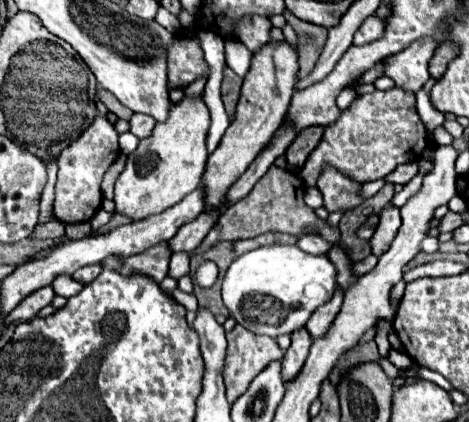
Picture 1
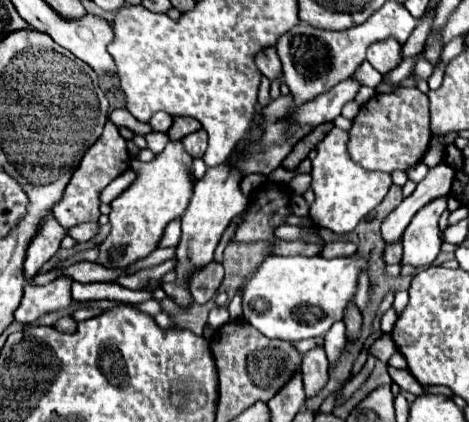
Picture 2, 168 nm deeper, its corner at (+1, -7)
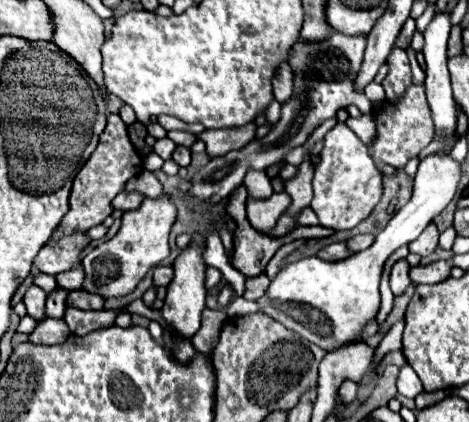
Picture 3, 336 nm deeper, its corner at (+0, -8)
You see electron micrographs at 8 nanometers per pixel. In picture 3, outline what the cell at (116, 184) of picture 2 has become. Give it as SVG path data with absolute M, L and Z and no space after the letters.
M144 170L140 176L132 178L132 180L126 184L126 190L138 190L138 192L142 192L146 198L158 198L158 196L162 194L162 184L158 182L158 178L156 178L152 172Z

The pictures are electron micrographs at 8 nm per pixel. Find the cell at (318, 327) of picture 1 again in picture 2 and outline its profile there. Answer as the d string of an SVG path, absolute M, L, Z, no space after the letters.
M317 345L303 355L301 369L303 369L303 383L305 383L307 397L313 397L325 385L327 367L329 367L329 361L323 345Z

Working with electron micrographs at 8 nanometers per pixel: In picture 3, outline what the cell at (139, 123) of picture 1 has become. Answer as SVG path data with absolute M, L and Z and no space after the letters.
M160 138L160 140L156 140L156 144L154 144L154 152L156 152L162 160L170 160L174 150L176 150L176 144L174 144L170 138Z

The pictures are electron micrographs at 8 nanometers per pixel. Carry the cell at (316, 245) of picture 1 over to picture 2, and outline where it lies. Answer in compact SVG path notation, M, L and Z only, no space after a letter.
M325 243L323 245L323 249L321 249L321 257L325 257L325 259L333 259L333 257L349 257L349 255L353 255L357 251L357 245L353 245L353 243Z

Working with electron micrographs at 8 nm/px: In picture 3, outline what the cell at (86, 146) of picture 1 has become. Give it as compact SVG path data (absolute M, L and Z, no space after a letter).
M110 114L108 116L108 124L104 128L104 132L100 134L100 142L96 146L96 150L92 152L92 156L86 160L86 164L82 166L82 170L76 174L74 178L74 186L70 192L70 210L64 216L62 224L54 230L52 238L60 238L60 236L68 236L70 232L76 230L90 230L96 224L102 224L112 212L112 200L116 194L120 194L126 186L126 182L134 176L138 176L142 172L142 158L140 154L134 150L130 138L128 138L128 126L122 122L122 118L118 114Z

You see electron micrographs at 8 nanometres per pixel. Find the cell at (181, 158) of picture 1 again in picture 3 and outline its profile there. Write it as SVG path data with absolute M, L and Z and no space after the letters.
M164 194L156 200L144 198L144 202L138 210L124 212L118 234L84 256L82 268L84 268L86 278L84 278L80 290L98 294L104 300L122 298L122 296L128 296L130 292L134 292L134 288L146 276L146 272L150 268L158 266L164 258L168 258L168 254L170 254L168 234L170 234L174 220L176 220L176 206Z

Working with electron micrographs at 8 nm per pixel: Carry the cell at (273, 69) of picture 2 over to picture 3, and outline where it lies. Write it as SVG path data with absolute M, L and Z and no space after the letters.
M282 64L280 70L276 72L272 84L274 84L274 98L280 102L280 104L286 104L290 98L292 98L292 78L294 78L294 72L288 64Z

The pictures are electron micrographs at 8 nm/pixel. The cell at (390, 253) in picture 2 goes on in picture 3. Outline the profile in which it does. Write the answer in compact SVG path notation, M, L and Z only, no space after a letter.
M398 260L392 266L392 272L390 272L390 288L392 288L394 296L404 294L404 290L412 284L408 272L410 272L410 264L406 264L406 260Z

